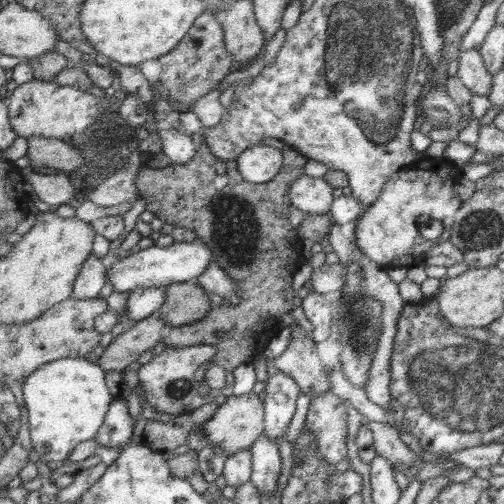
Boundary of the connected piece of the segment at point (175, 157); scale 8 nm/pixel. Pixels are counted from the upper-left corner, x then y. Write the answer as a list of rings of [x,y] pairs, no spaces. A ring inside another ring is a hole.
[[[165,126],[159,130],[162,139],[161,152],[174,166],[185,166],[196,155],[197,149],[190,135]]]

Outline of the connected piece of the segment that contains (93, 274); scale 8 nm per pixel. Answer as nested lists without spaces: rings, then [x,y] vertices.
[[[94,253],[86,258],[86,262],[82,264],[82,270],[78,274],[76,281],[73,282],[72,297],[86,300],[99,296],[100,290],[106,284],[107,268],[102,264],[101,260]]]

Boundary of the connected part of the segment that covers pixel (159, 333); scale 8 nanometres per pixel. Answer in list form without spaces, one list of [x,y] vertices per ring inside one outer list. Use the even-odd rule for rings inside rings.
[[[158,314],[148,316],[113,338],[103,354],[94,359],[105,373],[121,372],[131,362],[136,362],[140,354],[152,349],[161,338],[164,338],[168,328],[169,324]]]

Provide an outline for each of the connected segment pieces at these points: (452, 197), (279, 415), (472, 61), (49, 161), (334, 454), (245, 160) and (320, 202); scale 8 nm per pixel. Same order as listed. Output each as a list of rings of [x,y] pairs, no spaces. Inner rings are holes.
[[[440,166],[436,168],[404,168],[395,173],[384,184],[382,196],[374,206],[370,206],[355,221],[355,244],[362,255],[368,256],[372,262],[387,268],[406,267],[422,264],[424,254],[432,246],[442,244],[450,238],[449,230],[456,220],[456,212],[464,202],[460,202],[458,190],[452,192],[456,176],[461,178],[461,170],[457,166]],[[435,218],[444,223],[446,232],[437,239],[426,240],[419,231],[419,219]]]
[[[280,371],[268,377],[265,390],[263,434],[277,443],[276,438],[285,436],[292,415],[296,412],[296,401],[301,390],[293,378]]]
[[[477,49],[459,51],[457,76],[467,92],[488,96],[493,85],[493,76],[486,70],[483,58]]]
[[[32,136],[28,139],[28,152],[30,168],[54,168],[69,173],[85,165],[79,148],[65,143],[62,139],[41,138]]]
[[[331,390],[321,395],[313,396],[310,400],[310,408],[306,416],[303,428],[311,430],[317,442],[317,452],[334,468],[337,462],[347,458],[347,409],[348,406],[338,398]]]
[[[261,144],[248,148],[237,160],[240,175],[248,183],[270,182],[282,167],[283,152]]]
[[[300,176],[291,188],[289,198],[292,207],[305,214],[324,214],[330,211],[334,202],[333,188],[323,177]]]

